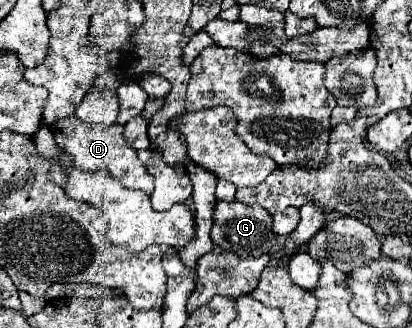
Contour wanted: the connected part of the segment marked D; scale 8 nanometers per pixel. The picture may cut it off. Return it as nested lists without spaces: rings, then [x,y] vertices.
[[[70,115],[66,119],[60,119],[56,121],[50,131],[54,133],[54,139],[56,139],[56,145],[60,149],[64,149],[70,157],[72,157],[72,163],[86,171],[86,173],[106,173],[106,175],[112,175],[114,179],[118,179],[124,187],[128,189],[140,189],[144,193],[152,193],[154,189],[154,181],[152,181],[152,175],[144,169],[144,165],[140,163],[138,155],[136,155],[136,149],[132,149],[124,137],[122,137],[122,127],[120,123],[114,123],[114,125],[92,125],[92,123],[84,123],[80,121],[76,115]]]

